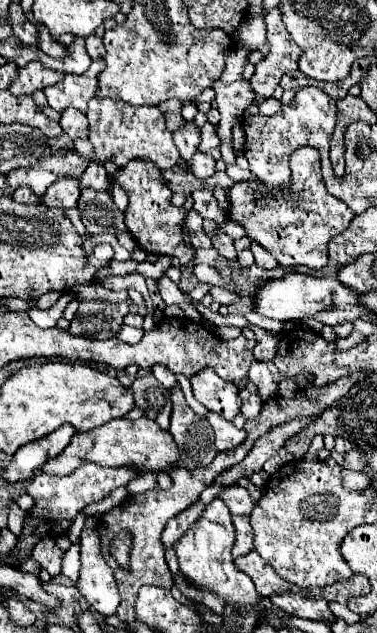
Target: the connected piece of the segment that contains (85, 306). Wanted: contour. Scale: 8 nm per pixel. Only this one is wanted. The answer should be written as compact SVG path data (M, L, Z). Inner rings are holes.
M102 299L82 301L68 331L86 339L110 339L120 331L126 313L128 303L110 303Z

